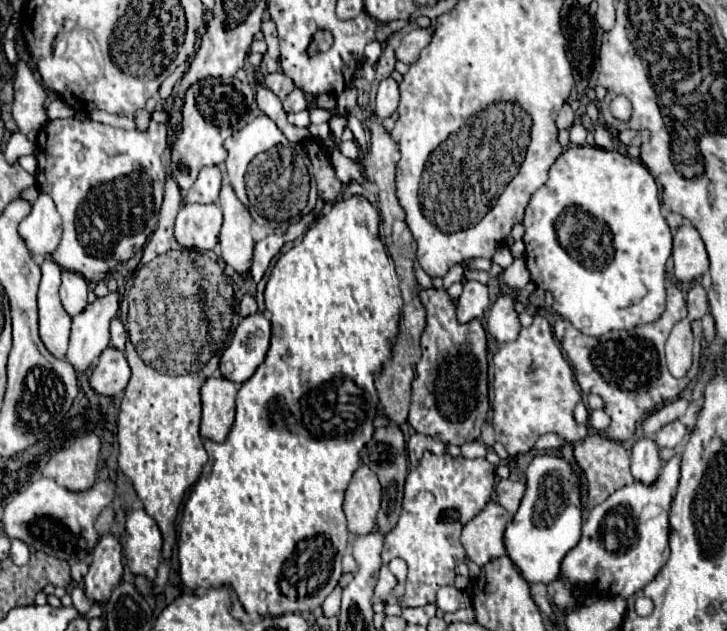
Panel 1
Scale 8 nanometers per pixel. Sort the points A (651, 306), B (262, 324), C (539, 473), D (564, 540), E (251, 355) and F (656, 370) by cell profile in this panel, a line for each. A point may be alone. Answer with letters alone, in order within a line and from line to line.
A
B E
C D
F

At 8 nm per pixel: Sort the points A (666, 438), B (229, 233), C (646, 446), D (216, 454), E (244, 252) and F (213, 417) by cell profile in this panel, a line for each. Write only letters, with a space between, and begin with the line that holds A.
A
B E
C
D
F

